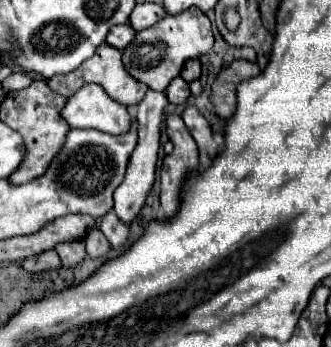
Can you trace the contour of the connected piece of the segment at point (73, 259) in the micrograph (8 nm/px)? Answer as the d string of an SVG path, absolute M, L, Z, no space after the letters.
M83 239L71 241L71 243L59 243L59 245L55 245L55 251L59 253L63 267L73 267L79 261L83 261L85 255L87 255L85 253L85 241Z

